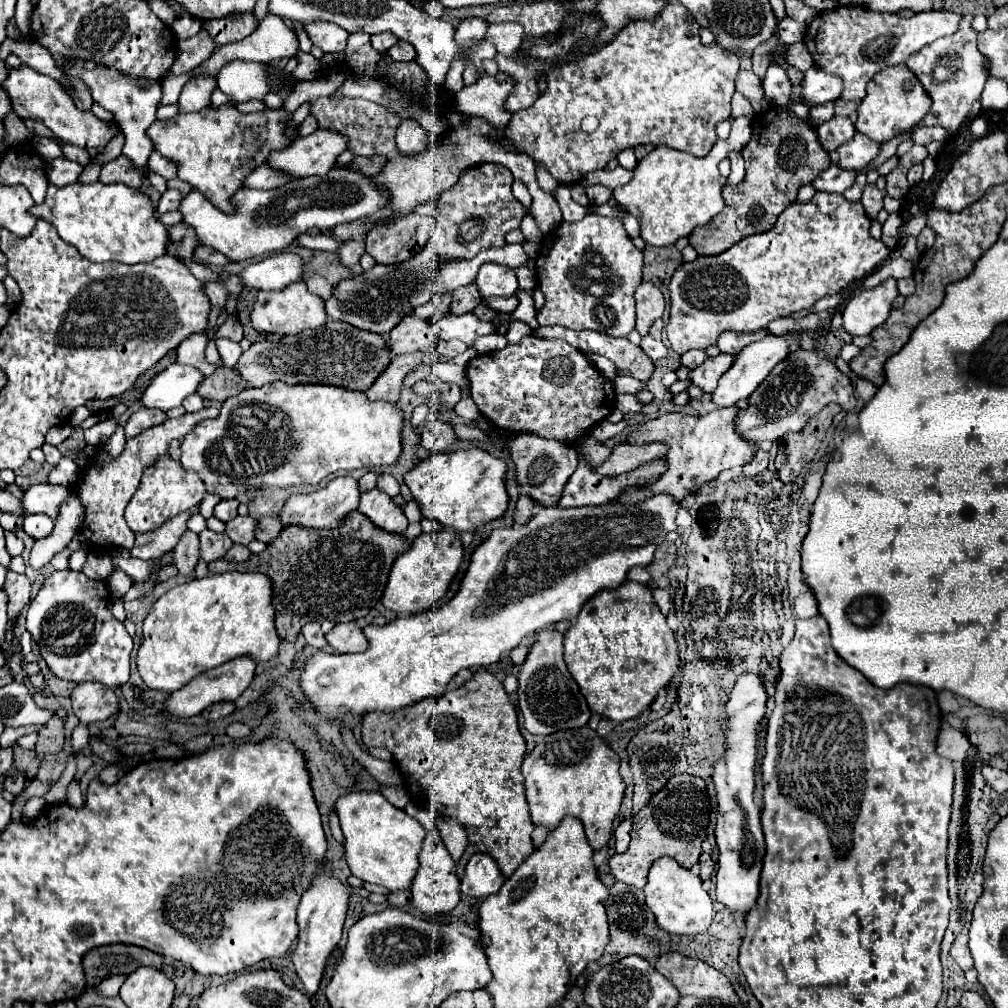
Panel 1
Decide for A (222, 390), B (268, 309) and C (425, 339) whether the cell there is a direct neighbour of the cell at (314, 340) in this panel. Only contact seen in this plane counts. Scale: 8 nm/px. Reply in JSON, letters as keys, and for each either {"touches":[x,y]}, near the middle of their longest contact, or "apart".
{"A":{"touches":[240,377]},"B":{"touches":[307,329]},"C":{"touches":[386,346]}}

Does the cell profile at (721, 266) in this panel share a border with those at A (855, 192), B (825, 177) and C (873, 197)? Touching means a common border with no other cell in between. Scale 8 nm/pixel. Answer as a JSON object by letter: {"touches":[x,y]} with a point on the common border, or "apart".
{"A":{"touches":[849,200]},"B":{"touches":[829,192]},"C":{"touches":[865,211]}}

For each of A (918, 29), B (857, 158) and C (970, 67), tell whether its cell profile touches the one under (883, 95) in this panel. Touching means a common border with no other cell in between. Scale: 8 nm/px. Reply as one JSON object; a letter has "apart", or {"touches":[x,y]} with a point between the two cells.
{"A":{"touches":[875,75]},"B":{"touches":[869,137]},"C":{"touches":[923,88]}}

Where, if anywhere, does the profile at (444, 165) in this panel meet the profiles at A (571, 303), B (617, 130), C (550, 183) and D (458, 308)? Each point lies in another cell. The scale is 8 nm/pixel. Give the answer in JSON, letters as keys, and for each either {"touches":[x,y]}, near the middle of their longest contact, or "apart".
{"A":{"touches":[554,228]},"B":{"touches":[526,154]},"C":{"touches":[538,182]},"D":"apart"}

